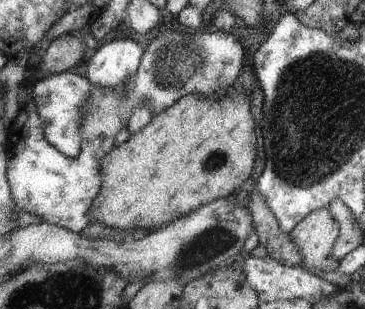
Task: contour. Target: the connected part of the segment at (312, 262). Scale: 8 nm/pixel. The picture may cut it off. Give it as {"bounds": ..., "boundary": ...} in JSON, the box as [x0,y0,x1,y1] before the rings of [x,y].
{"bounds":[289,208,339,272],"boundary":[[[318,208],[304,216],[289,235],[300,252],[300,265],[321,272],[335,269],[339,260],[332,257],[332,249],[339,229],[327,208]]]}

